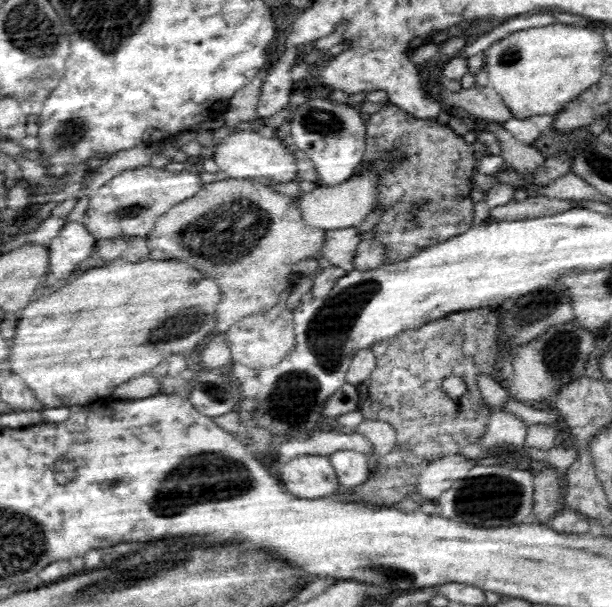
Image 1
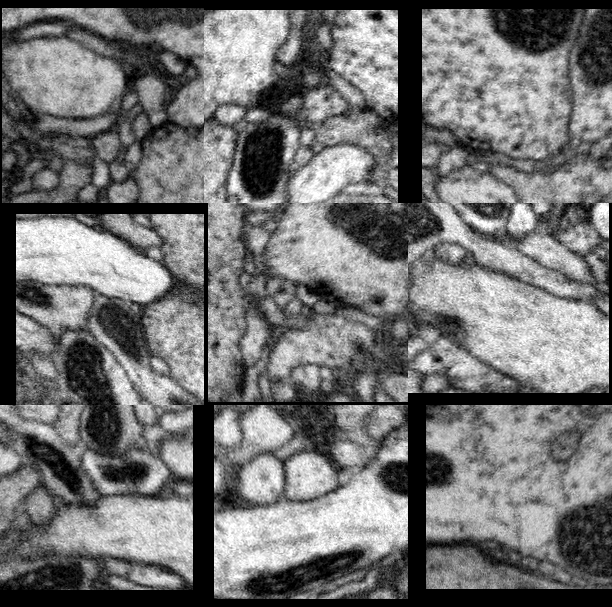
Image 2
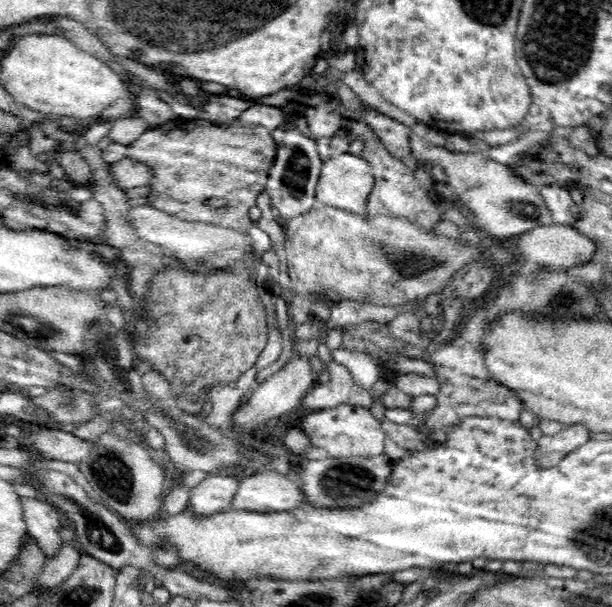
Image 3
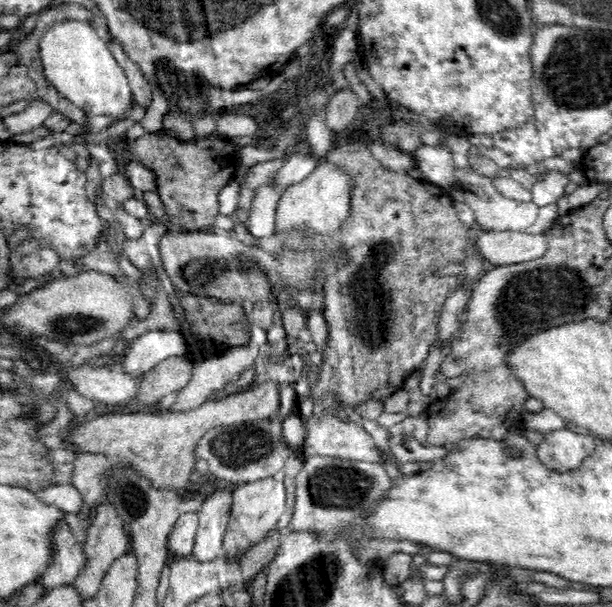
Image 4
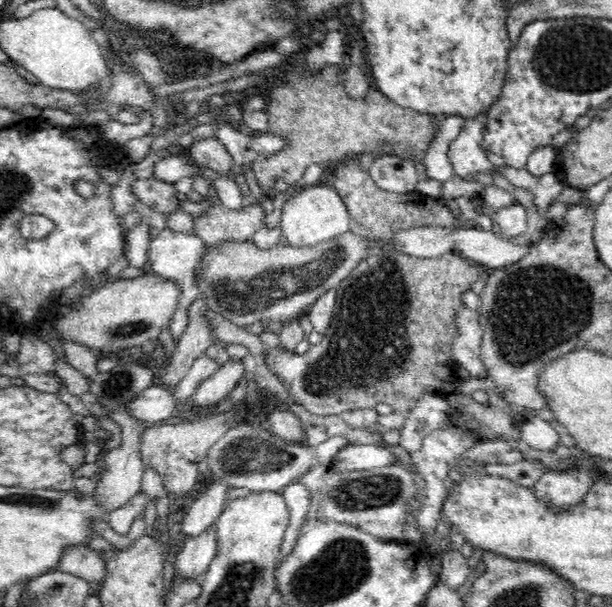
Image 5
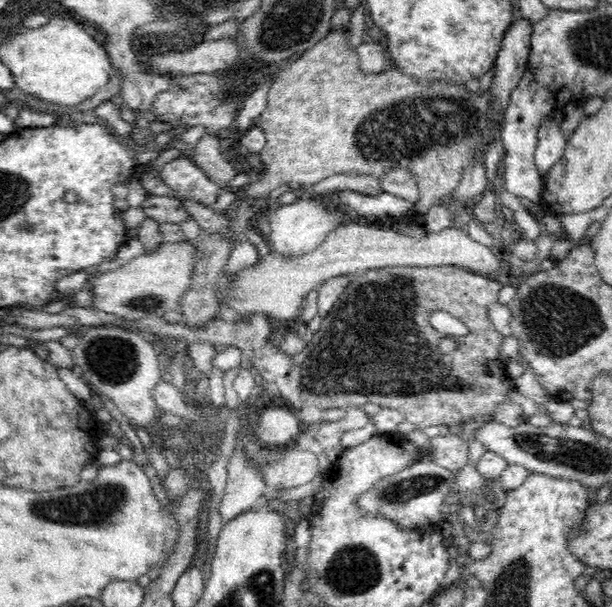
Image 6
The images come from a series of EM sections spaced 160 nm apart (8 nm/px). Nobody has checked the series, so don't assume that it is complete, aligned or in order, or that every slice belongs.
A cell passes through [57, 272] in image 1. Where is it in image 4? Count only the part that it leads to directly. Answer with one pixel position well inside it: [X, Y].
[551, 187]

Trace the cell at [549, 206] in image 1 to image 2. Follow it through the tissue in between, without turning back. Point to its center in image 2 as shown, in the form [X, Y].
[119, 221]

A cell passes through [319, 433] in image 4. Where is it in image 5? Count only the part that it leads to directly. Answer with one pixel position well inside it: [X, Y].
[353, 457]

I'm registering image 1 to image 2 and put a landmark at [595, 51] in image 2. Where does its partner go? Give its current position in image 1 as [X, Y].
[48, 44]

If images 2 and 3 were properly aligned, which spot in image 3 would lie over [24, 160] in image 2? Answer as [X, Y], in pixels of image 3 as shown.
[1, 158]

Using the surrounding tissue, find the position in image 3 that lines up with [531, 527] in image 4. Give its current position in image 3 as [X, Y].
[510, 520]

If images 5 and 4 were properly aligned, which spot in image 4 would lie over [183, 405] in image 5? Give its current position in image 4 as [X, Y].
[192, 393]

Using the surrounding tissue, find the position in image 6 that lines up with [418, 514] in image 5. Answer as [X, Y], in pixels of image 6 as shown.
[416, 511]

